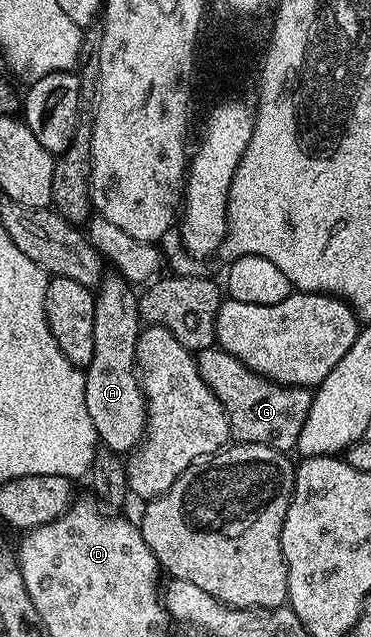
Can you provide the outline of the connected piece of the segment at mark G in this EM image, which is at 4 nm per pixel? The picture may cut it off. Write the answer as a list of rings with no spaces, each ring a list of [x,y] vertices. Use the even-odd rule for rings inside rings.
[[[216,345],[205,350],[196,351],[197,371],[203,376],[203,384],[215,392],[219,404],[223,404],[223,412],[227,412],[229,433],[234,443],[246,442],[247,444],[263,444],[276,450],[292,451],[299,440],[299,432],[303,432],[303,424],[313,403],[313,390],[308,386],[284,386],[272,382],[269,378],[257,374],[247,368],[236,356],[228,354]]]

